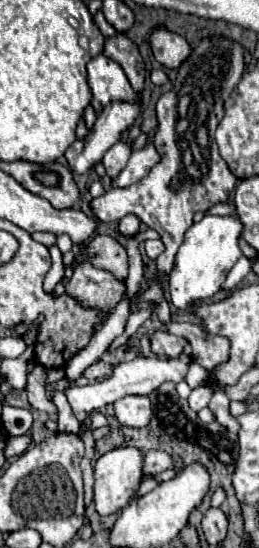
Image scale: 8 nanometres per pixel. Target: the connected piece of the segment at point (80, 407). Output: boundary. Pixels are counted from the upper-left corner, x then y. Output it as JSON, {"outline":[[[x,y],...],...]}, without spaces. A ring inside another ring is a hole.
{"outline":[[[178,354],[176,358],[160,358],[160,356],[140,356],[140,358],[134,358],[130,362],[122,362],[118,364],[110,376],[106,376],[104,380],[100,382],[92,382],[92,384],[68,384],[64,394],[72,406],[72,412],[74,416],[78,418],[80,422],[80,432],[78,436],[82,436],[86,432],[86,426],[84,426],[84,420],[88,418],[90,412],[94,410],[100,410],[104,408],[106,404],[112,404],[128,394],[150,394],[154,392],[158,386],[162,386],[164,382],[182,382],[186,378],[186,372],[190,368],[190,364],[194,362],[194,356],[188,356],[188,354]]]}

